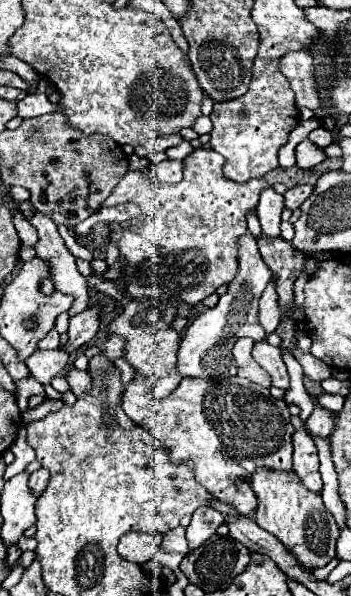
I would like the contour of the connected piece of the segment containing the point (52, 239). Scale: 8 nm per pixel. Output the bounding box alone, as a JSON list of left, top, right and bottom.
[29,212,87,314]

